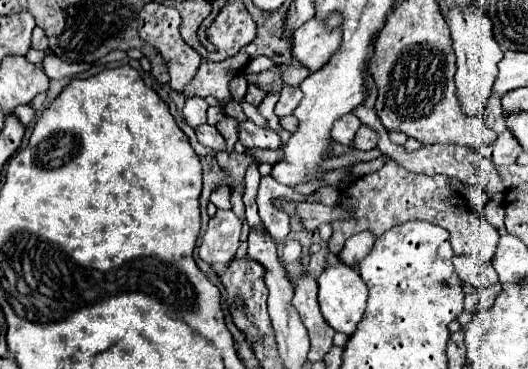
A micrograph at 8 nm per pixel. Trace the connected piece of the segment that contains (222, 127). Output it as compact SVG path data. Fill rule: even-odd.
M224 114L224 120L220 120L220 122L216 124L216 128L218 128L218 130L222 132L222 136L226 138L228 150L232 150L234 144L238 142L238 120L232 118L232 116L228 116L228 114Z

